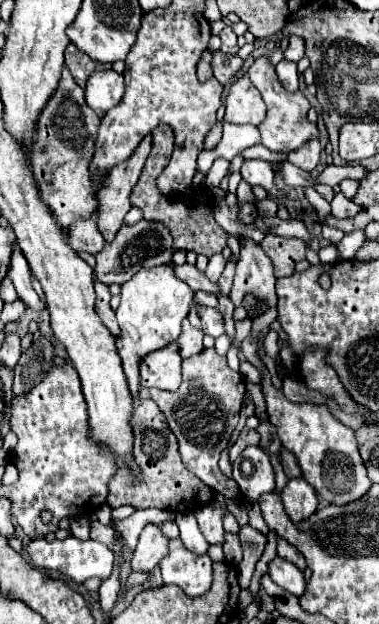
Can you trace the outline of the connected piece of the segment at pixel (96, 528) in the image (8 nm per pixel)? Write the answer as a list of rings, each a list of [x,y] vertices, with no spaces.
[[[92,521],[90,523],[90,537],[94,539],[94,541],[100,541],[100,543],[104,543],[104,545],[110,545],[110,543],[114,543],[116,541],[116,531],[108,525],[102,525],[100,521]]]

